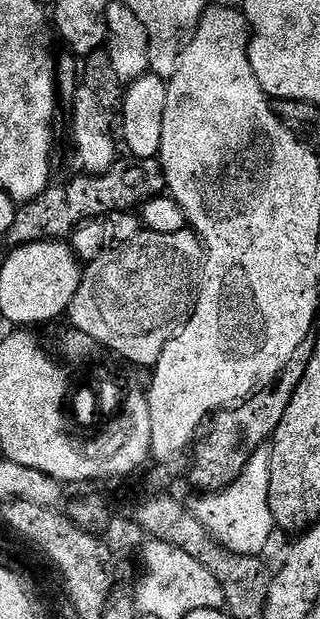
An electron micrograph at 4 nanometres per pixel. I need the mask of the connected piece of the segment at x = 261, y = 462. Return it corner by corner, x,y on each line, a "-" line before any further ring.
270,447
259,448
257,454
253,454
253,458
249,458
243,473
230,486
224,488
222,492
209,492
200,495
200,500
193,504
195,517
199,519
201,526
205,526
205,530
209,530
209,534
217,543
237,554
262,557
263,551
267,548
267,543
271,540
271,532
276,531
275,520
271,517
269,510
269,478
267,474
270,466

